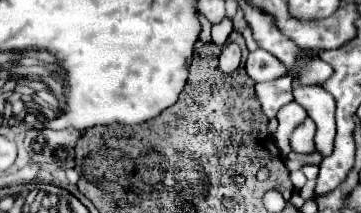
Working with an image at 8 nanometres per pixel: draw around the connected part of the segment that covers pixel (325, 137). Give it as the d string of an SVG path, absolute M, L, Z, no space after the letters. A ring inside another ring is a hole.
M293 80L295 102L301 104L307 116L315 122L315 150L325 158L333 152L335 138L335 100L321 86L299 86Z

